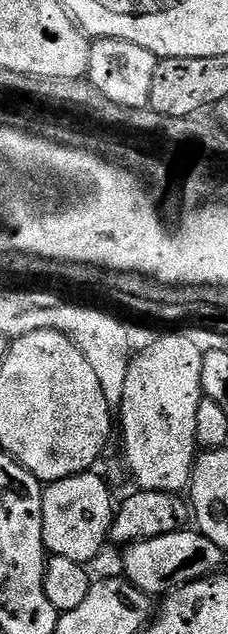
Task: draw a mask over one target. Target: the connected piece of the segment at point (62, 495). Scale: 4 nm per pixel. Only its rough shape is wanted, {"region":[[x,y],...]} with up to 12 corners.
{"region":[[85,472],[44,491],[49,555],[89,564],[109,545],[114,502]]}

